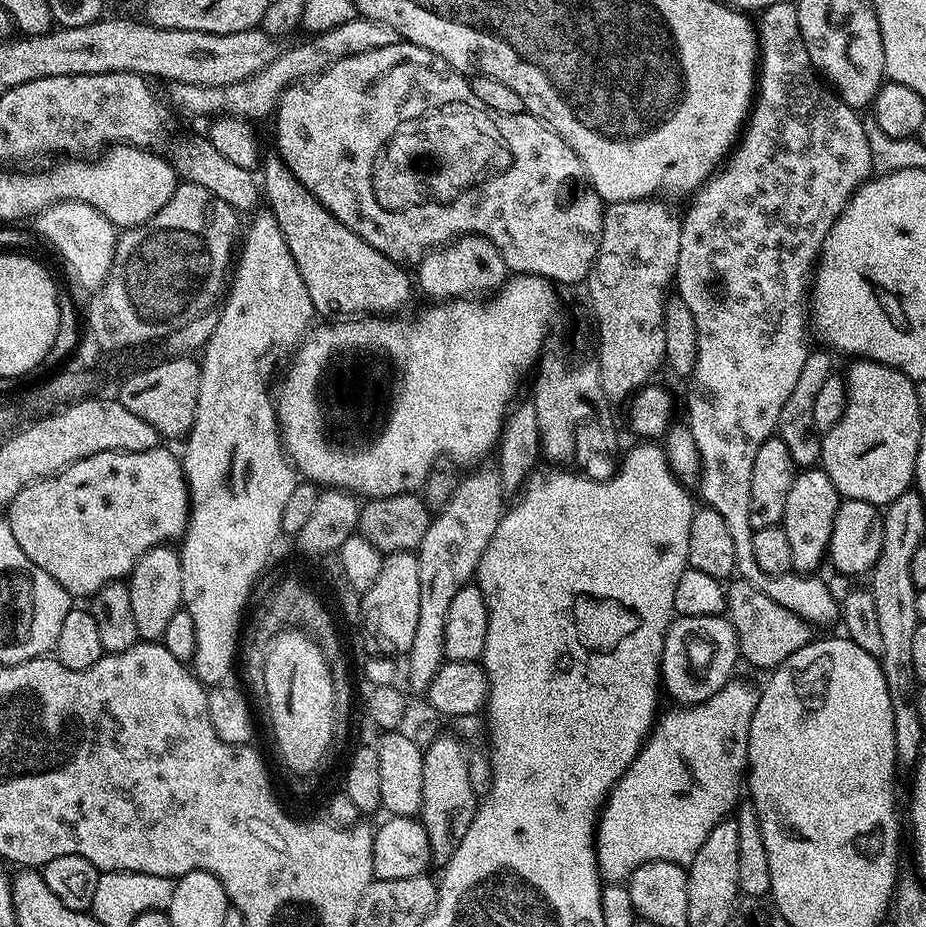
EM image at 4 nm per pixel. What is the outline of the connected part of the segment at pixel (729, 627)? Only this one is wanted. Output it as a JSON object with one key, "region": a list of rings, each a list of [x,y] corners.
{"region":[[[723,615],[675,617],[674,623],[664,638],[662,661],[662,684],[680,706],[700,704],[706,698],[718,694],[722,686],[733,679],[738,664],[736,631],[731,620]]]}

